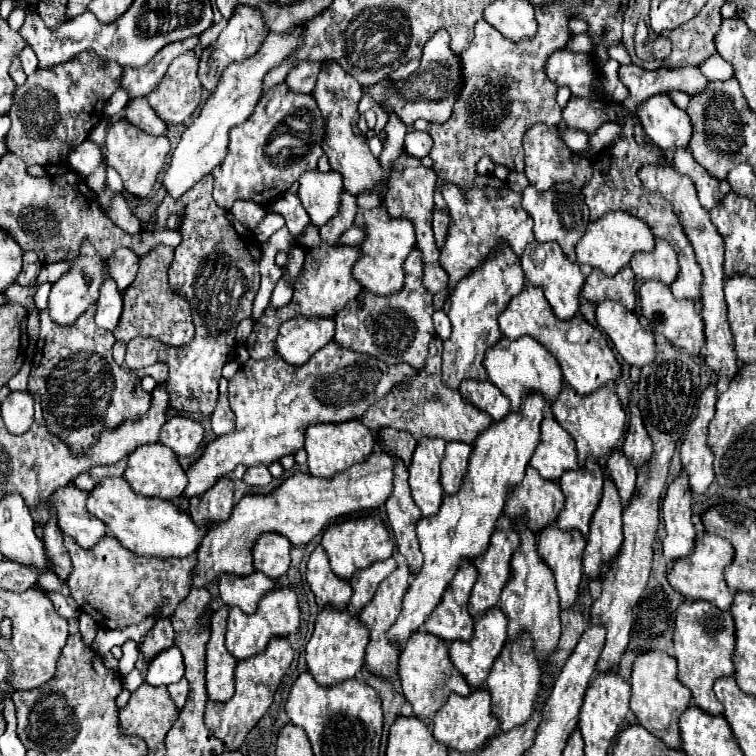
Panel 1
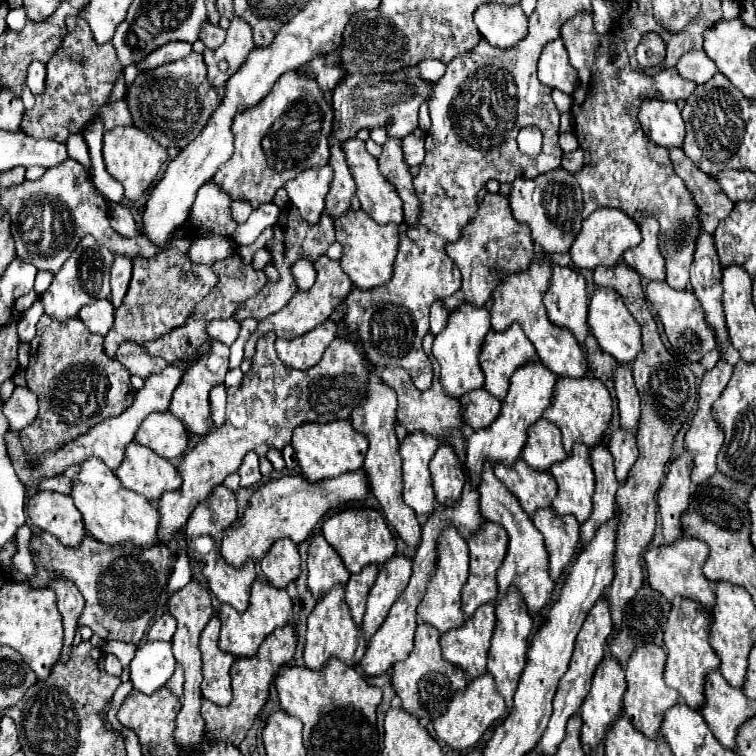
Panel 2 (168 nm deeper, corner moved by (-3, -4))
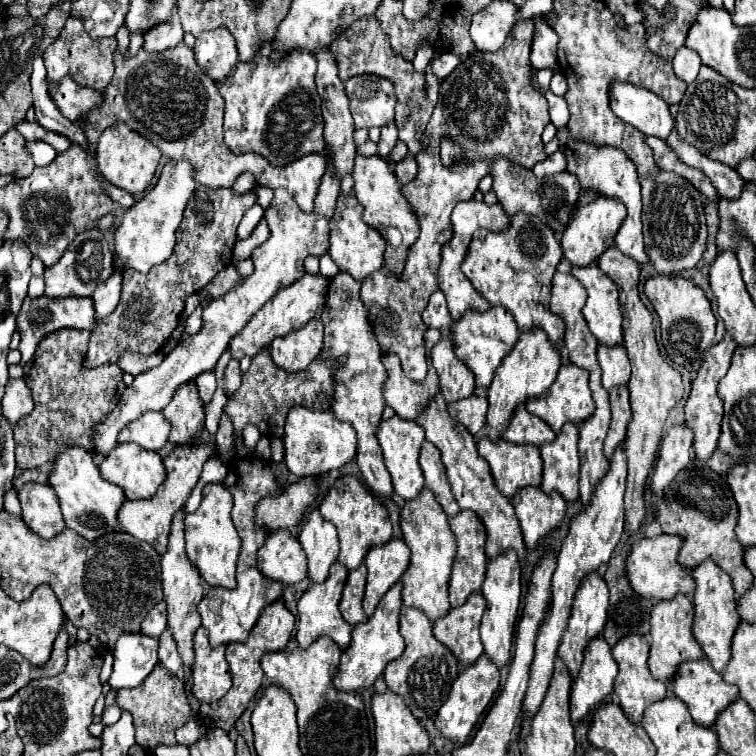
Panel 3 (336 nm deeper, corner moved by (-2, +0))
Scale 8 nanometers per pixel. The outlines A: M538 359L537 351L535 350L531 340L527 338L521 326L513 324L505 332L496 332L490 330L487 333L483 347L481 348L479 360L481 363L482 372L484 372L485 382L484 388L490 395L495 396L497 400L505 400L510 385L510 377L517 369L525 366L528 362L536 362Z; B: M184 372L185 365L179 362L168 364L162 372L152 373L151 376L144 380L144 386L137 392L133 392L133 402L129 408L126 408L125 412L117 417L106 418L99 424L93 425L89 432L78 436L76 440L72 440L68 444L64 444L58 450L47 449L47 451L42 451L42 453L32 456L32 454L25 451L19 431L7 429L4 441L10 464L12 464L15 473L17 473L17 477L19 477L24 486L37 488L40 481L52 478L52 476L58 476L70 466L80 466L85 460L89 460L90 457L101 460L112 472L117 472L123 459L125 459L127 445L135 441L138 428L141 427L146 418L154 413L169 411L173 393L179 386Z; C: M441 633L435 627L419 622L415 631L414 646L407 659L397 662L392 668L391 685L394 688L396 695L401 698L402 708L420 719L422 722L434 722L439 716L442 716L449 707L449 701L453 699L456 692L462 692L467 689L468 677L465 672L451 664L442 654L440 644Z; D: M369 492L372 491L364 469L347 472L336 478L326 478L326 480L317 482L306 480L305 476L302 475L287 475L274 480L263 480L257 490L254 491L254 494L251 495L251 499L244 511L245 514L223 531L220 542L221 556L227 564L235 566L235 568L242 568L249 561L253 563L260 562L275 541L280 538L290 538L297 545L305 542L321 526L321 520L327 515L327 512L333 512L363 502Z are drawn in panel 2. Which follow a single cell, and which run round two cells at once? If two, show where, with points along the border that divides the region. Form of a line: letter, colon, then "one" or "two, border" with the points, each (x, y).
A: one
B: one
C: one
D: one

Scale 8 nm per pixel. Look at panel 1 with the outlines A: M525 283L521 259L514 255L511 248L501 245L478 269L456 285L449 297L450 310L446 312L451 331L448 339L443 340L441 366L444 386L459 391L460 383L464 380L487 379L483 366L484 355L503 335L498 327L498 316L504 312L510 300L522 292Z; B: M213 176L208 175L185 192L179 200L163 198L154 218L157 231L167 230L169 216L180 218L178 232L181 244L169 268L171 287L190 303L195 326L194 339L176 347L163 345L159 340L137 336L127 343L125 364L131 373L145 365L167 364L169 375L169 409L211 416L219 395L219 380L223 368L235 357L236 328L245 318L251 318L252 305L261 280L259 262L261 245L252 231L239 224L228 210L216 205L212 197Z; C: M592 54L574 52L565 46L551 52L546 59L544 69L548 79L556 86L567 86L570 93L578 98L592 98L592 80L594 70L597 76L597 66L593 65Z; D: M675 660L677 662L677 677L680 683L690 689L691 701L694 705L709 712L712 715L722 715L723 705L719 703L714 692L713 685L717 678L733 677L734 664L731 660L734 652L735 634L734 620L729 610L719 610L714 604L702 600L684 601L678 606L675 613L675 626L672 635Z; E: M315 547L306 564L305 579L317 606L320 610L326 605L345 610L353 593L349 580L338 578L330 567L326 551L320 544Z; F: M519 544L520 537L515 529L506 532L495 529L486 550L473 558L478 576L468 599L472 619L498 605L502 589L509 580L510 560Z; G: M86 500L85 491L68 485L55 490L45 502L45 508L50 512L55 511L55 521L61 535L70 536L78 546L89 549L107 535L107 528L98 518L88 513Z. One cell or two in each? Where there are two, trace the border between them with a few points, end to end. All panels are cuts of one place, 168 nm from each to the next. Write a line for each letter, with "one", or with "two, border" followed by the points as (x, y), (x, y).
A: one
B: one
C: one
D: one
E: one
F: one
G: one

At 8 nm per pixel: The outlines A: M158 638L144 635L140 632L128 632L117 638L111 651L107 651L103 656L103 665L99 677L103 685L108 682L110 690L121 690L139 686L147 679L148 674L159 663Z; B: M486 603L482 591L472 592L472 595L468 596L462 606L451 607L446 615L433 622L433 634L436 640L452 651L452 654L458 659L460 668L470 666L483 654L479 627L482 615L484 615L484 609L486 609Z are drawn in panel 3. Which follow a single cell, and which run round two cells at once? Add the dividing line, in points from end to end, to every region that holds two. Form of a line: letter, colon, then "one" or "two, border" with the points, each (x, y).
A: two, border (111, 651), (112, 667), (107, 681)
B: one

